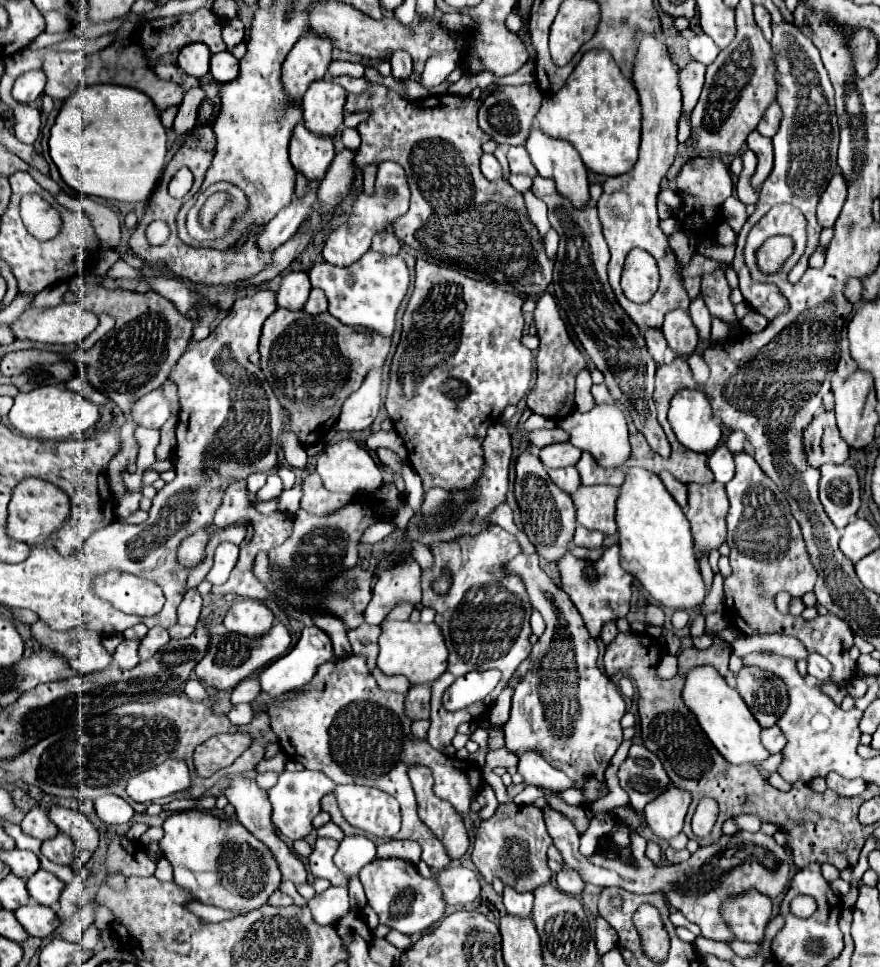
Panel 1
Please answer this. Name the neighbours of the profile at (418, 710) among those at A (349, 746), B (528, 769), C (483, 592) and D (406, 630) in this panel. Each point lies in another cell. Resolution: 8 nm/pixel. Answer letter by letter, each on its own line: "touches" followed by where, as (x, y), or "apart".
A: touches (405, 711)
B: apart
C: touches (429, 709)
D: touches (420, 684)

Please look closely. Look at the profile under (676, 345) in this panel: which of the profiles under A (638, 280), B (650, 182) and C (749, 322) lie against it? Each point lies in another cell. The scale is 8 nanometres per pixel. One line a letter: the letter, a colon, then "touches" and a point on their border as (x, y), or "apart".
A: apart
B: touches (668, 312)
C: apart

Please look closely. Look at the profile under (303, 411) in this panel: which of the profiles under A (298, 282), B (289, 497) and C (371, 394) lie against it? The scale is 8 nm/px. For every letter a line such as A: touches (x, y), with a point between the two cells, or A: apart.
A: touches (289, 309)
B: apart
C: touches (353, 391)

